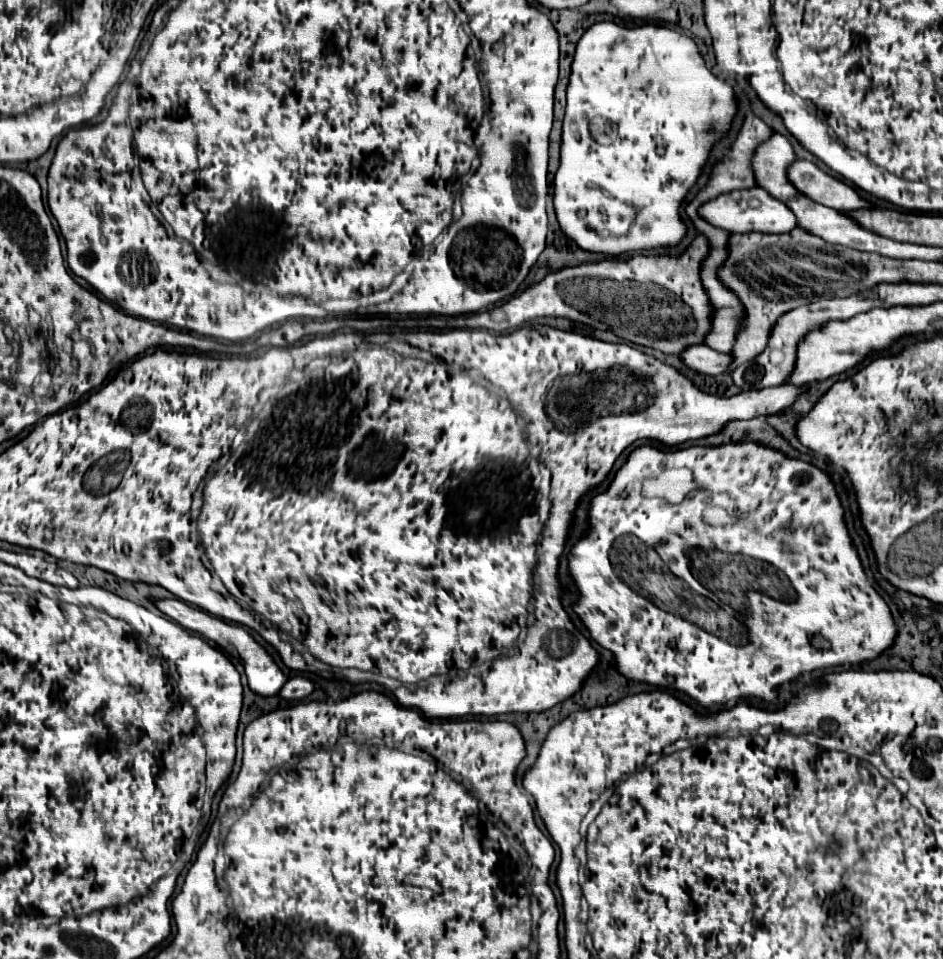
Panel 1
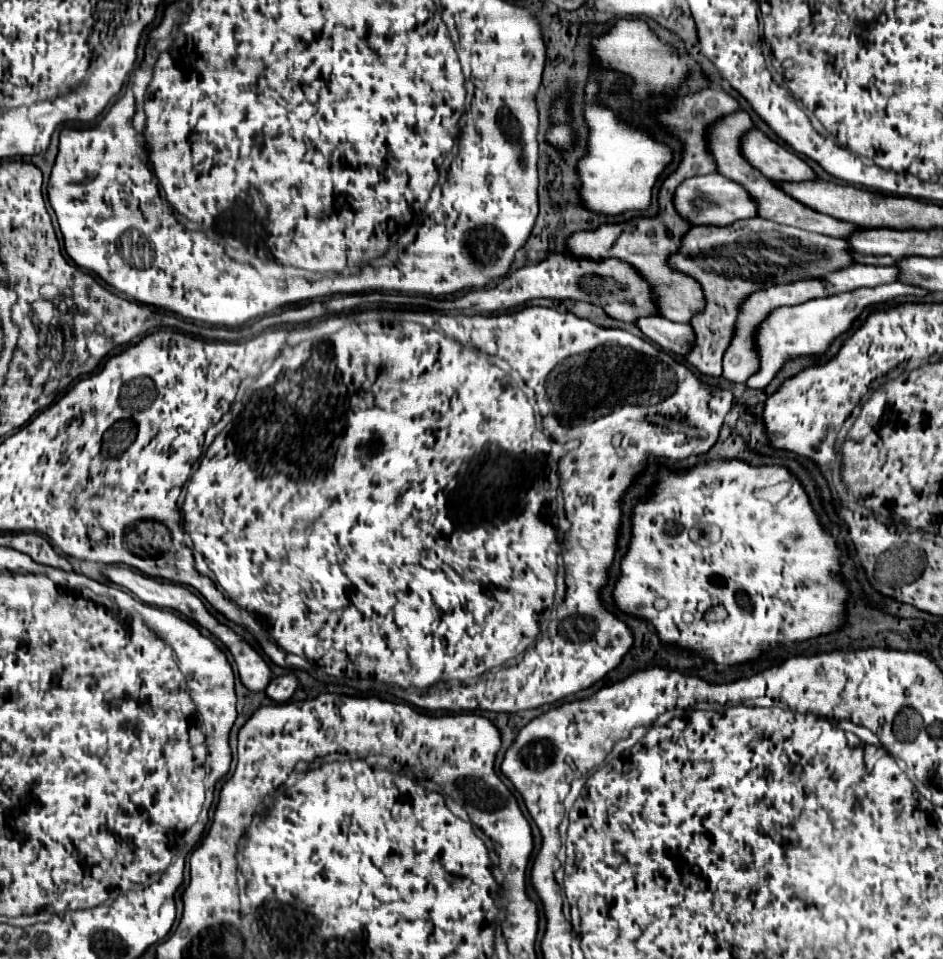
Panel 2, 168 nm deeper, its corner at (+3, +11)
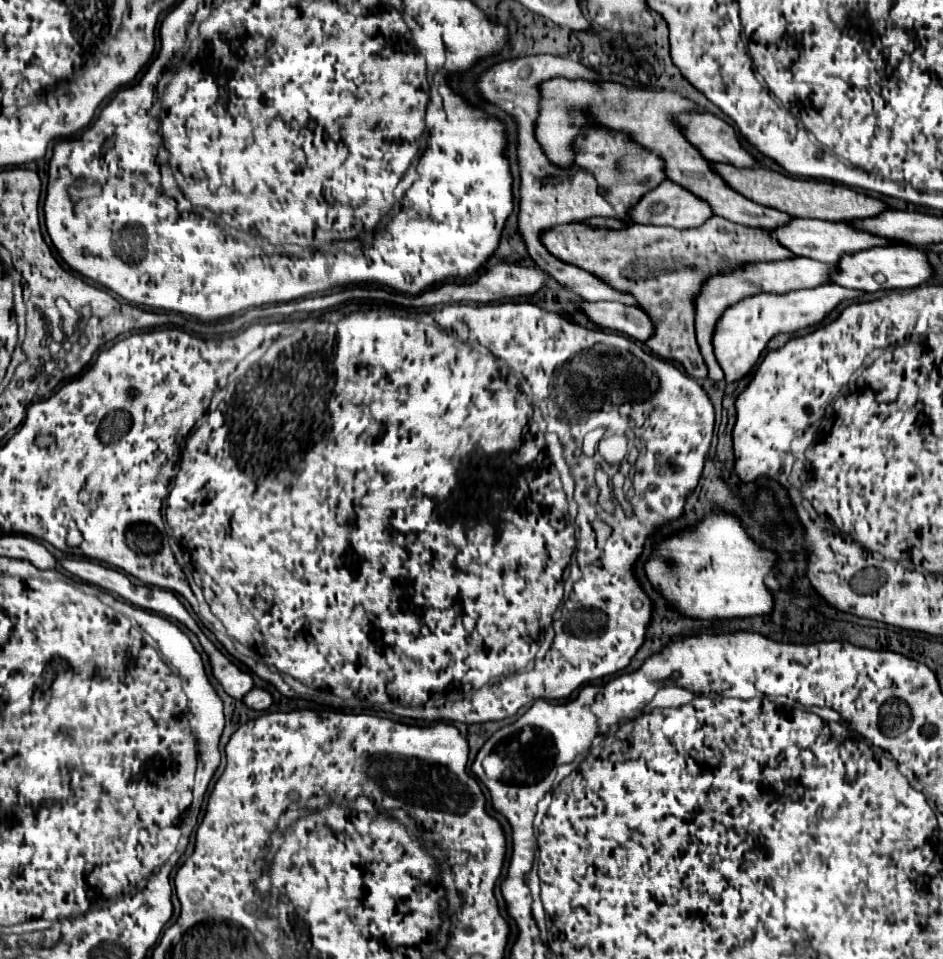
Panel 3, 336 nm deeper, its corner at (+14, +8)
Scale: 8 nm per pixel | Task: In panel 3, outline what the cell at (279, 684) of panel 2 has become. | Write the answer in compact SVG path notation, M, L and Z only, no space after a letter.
M256 687L244 697L244 703L252 709L258 709L258 711L266 711L272 705L272 701L274 699L266 689L256 689Z

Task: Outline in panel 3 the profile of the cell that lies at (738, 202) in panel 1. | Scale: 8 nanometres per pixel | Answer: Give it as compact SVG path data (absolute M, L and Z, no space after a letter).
M670 179L660 183L654 191L646 193L632 209L634 223L644 225L668 225L668 227L700 227L704 219L710 219L712 207L702 199L696 199L688 189L672 183Z

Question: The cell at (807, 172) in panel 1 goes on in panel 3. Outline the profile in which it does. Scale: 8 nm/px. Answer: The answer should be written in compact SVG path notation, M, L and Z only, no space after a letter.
M712 113L682 115L678 119L684 135L712 163L728 163L732 167L756 167L758 159L742 145L732 125Z

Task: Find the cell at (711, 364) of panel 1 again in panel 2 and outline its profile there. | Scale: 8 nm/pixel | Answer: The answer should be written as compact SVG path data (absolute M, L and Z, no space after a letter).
M643 316L643 318L637 318L635 324L647 338L651 338L663 350L675 352L675 354L681 354L681 356L691 346L691 340L695 340L691 336L689 324L671 322L663 316Z

